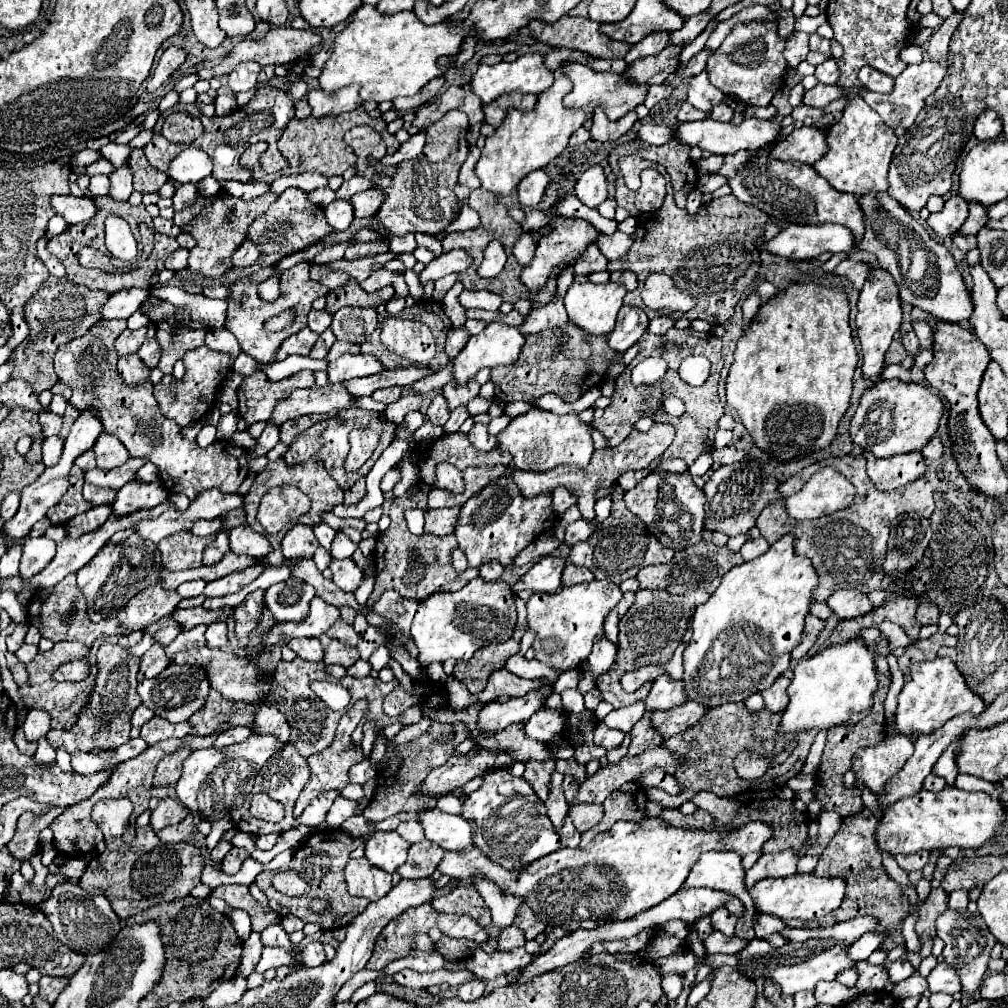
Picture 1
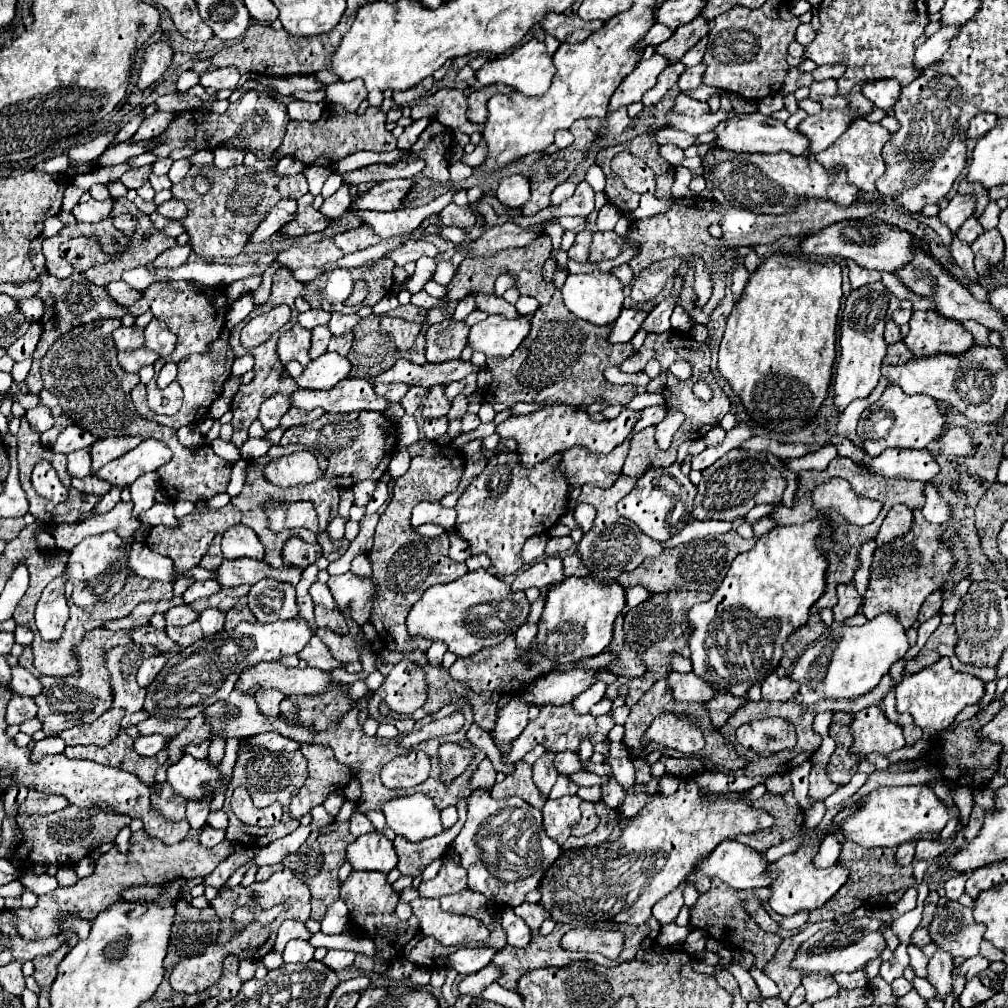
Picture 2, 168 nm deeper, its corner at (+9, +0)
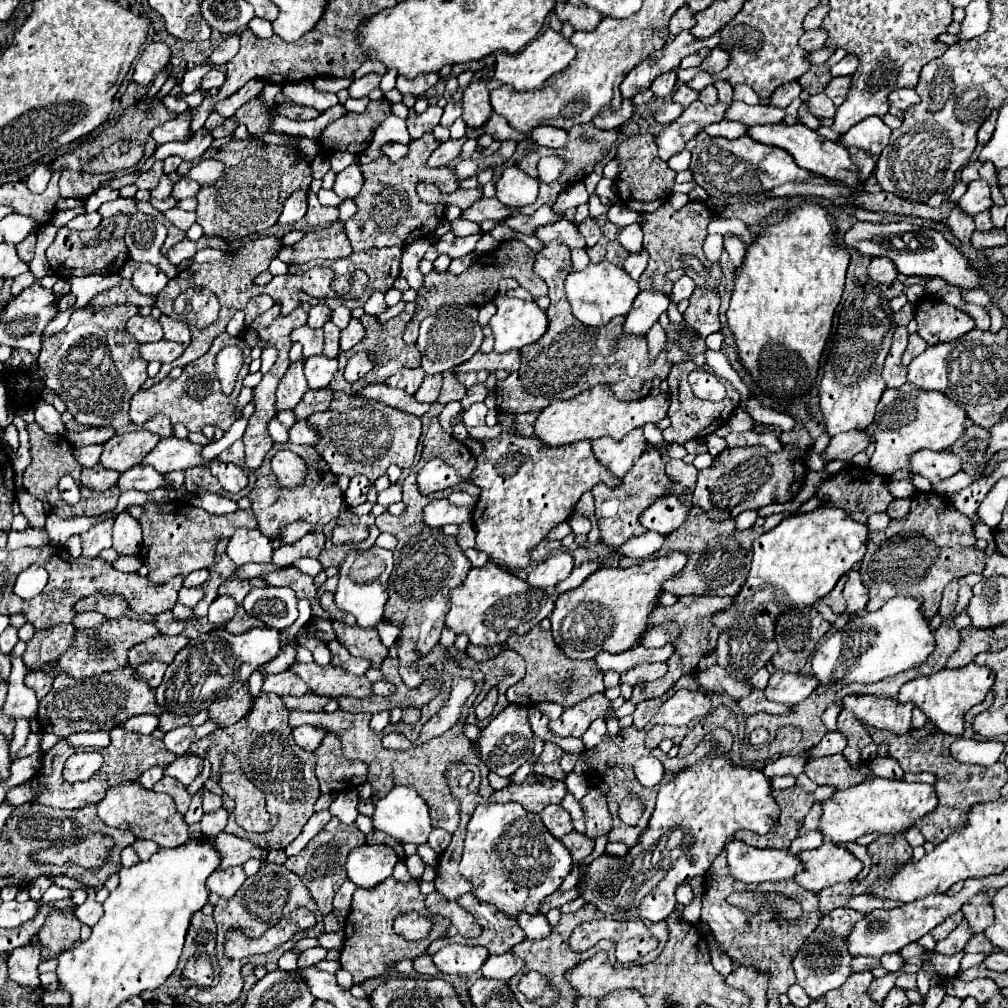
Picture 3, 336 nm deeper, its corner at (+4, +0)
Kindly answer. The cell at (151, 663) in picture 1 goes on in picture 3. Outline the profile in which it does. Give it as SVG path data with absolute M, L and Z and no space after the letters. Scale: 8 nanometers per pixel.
M144 662L144 664L140 664L140 666L136 668L136 672L138 672L152 688L156 688L156 686L162 682L162 676L164 676L166 668L168 668L168 664L164 664L164 662Z

